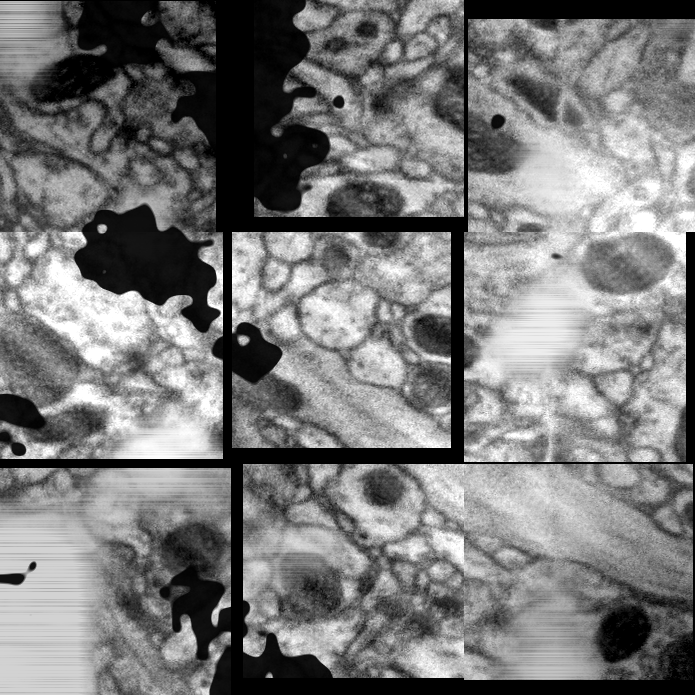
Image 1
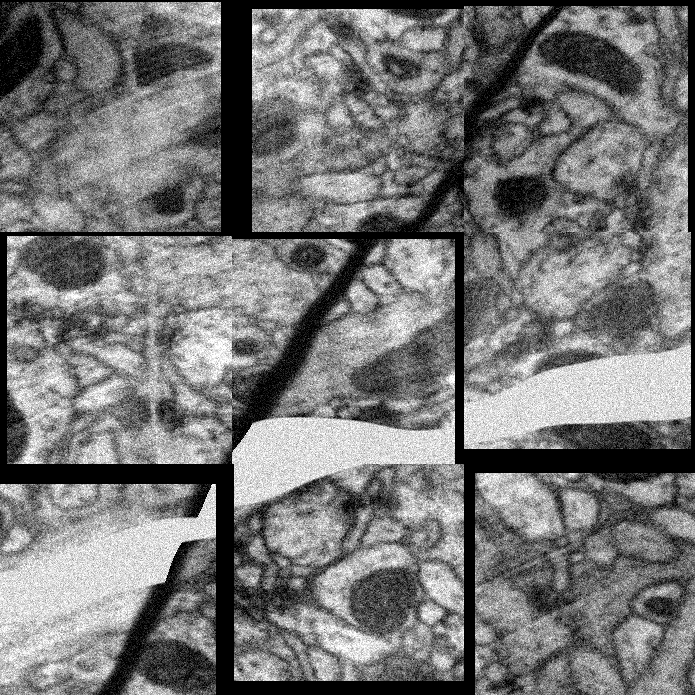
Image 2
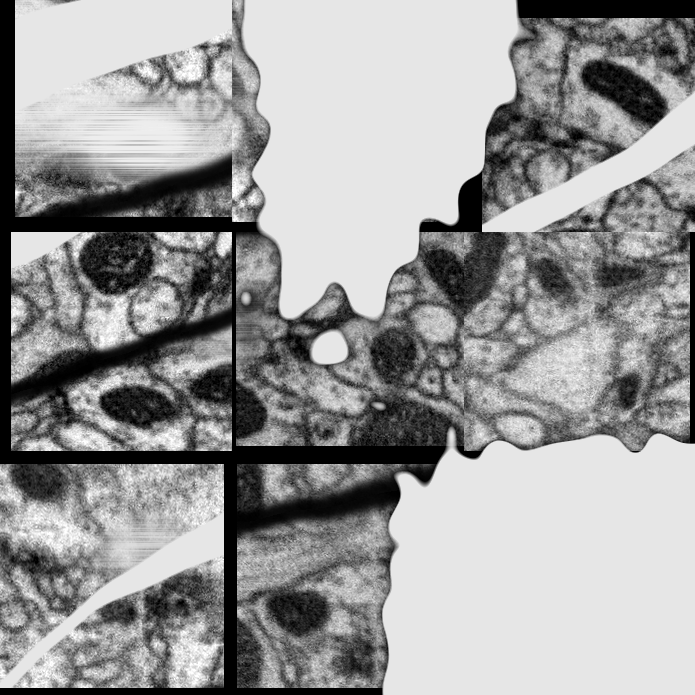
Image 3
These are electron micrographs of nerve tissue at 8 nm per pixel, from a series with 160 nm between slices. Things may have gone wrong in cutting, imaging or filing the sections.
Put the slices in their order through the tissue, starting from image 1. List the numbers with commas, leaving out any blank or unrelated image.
1, 2, 3

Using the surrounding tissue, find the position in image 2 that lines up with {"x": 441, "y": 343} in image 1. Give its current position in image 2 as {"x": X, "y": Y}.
{"x": 250, "y": 351}

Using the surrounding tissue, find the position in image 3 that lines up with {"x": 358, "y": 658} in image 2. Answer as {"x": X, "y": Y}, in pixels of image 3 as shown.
{"x": 375, "y": 418}

